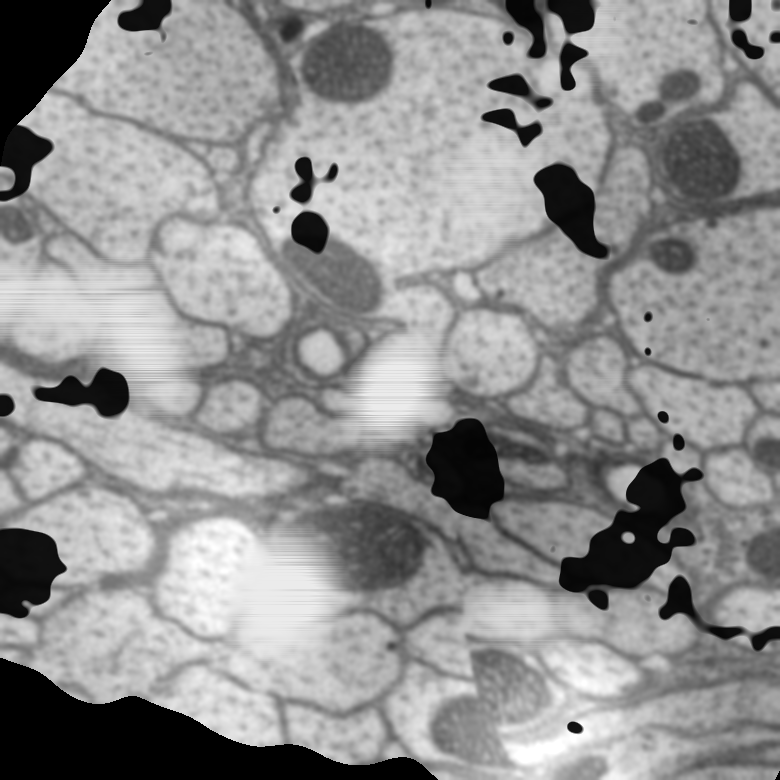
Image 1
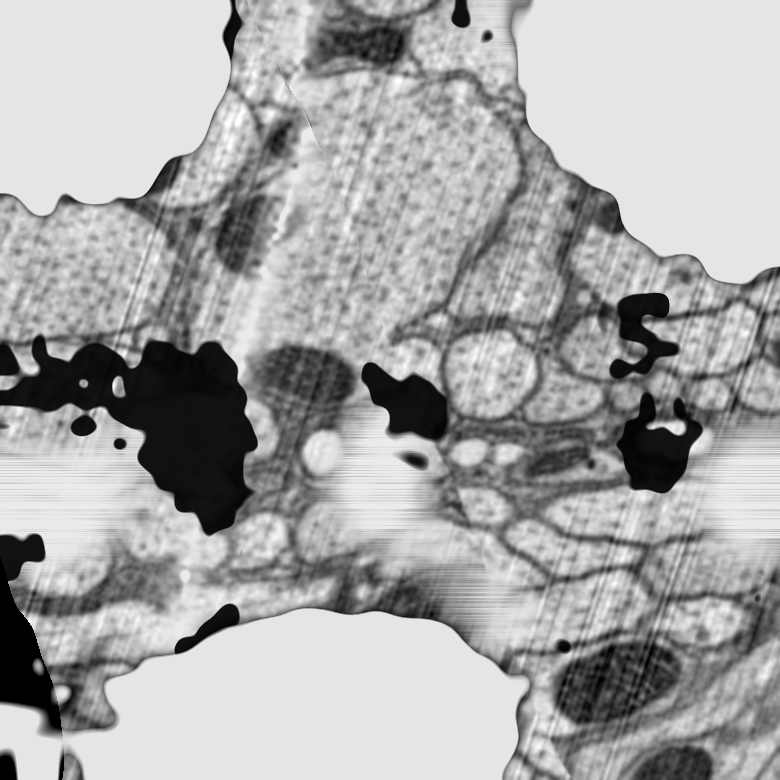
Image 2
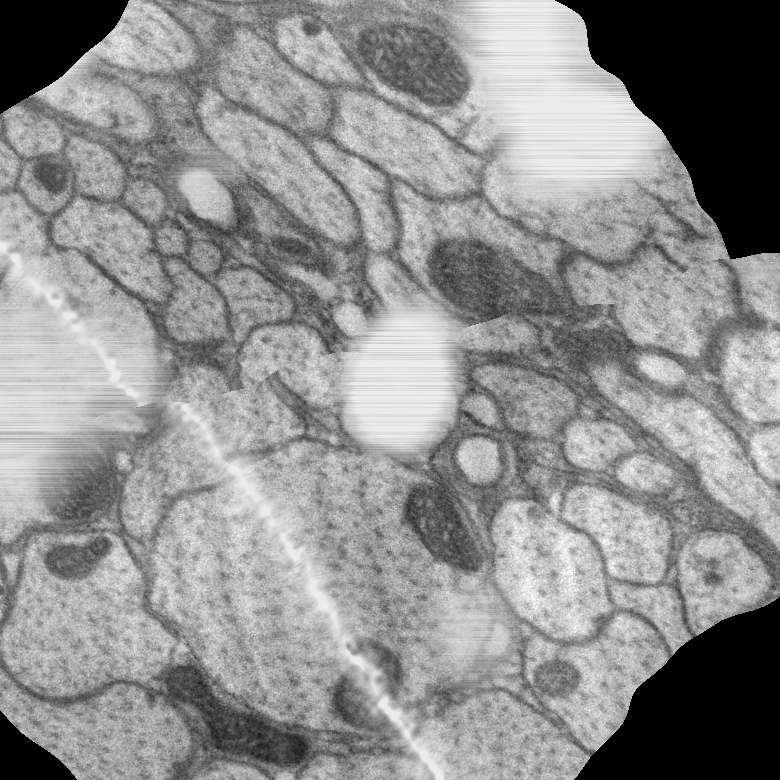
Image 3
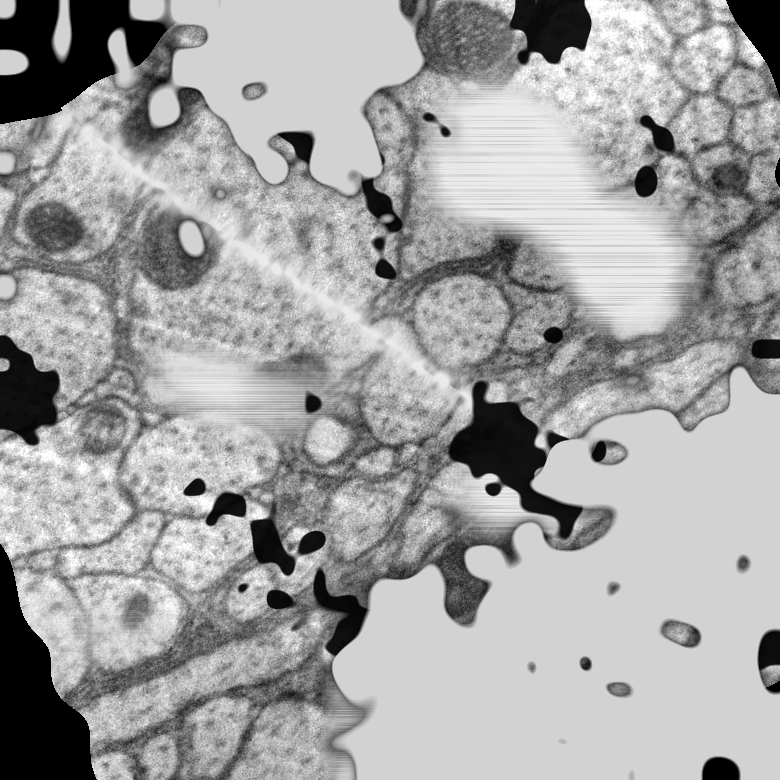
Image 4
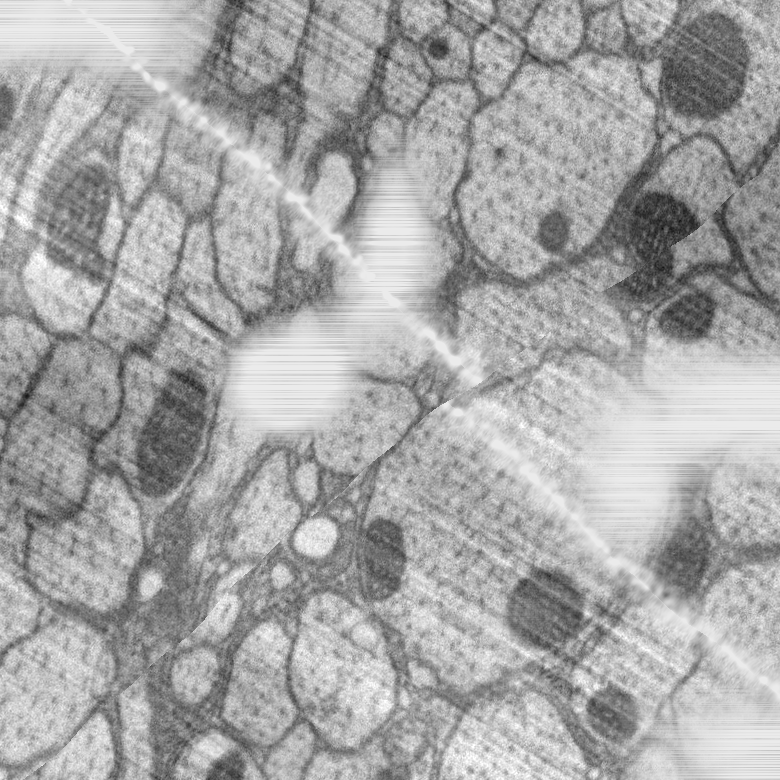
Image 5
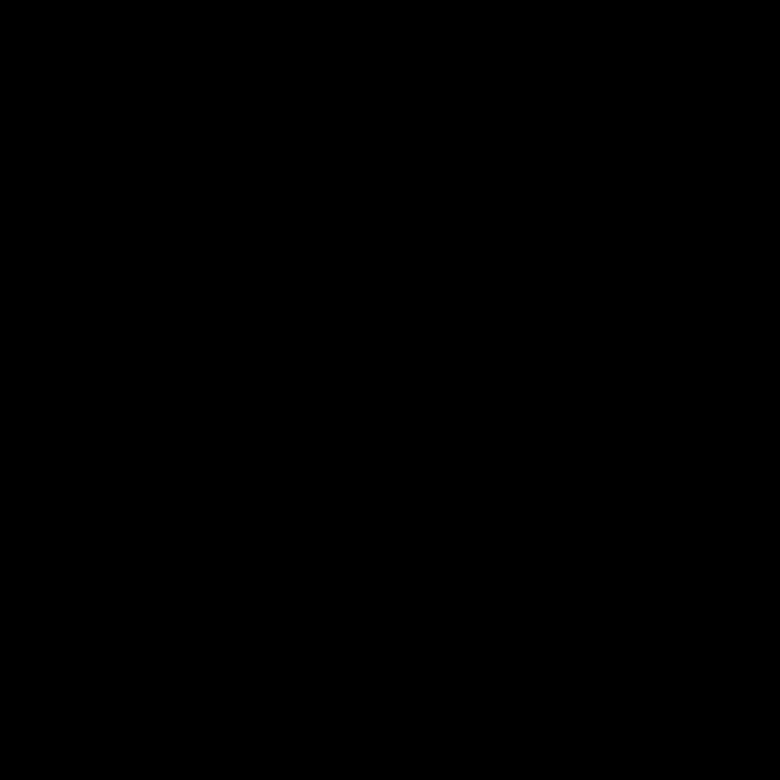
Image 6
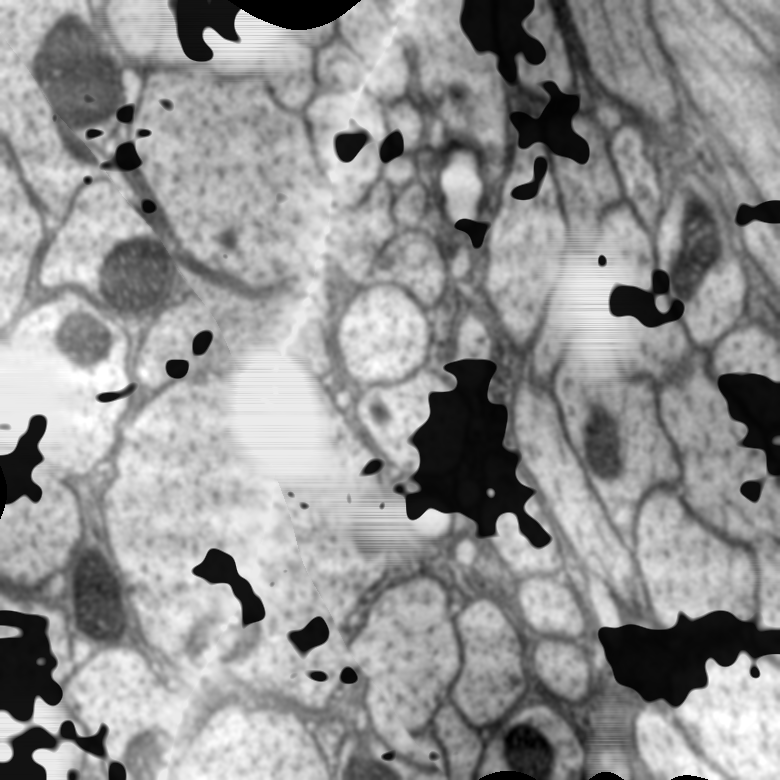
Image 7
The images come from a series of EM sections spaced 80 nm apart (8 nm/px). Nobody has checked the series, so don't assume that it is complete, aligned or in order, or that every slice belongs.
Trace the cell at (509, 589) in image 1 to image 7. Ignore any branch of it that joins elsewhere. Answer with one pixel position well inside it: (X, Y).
(647, 335)

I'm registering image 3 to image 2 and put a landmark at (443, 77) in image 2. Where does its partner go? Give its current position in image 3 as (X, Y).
(164, 619)

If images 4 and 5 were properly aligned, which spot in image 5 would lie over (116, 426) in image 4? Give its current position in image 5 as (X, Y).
(403, 726)

